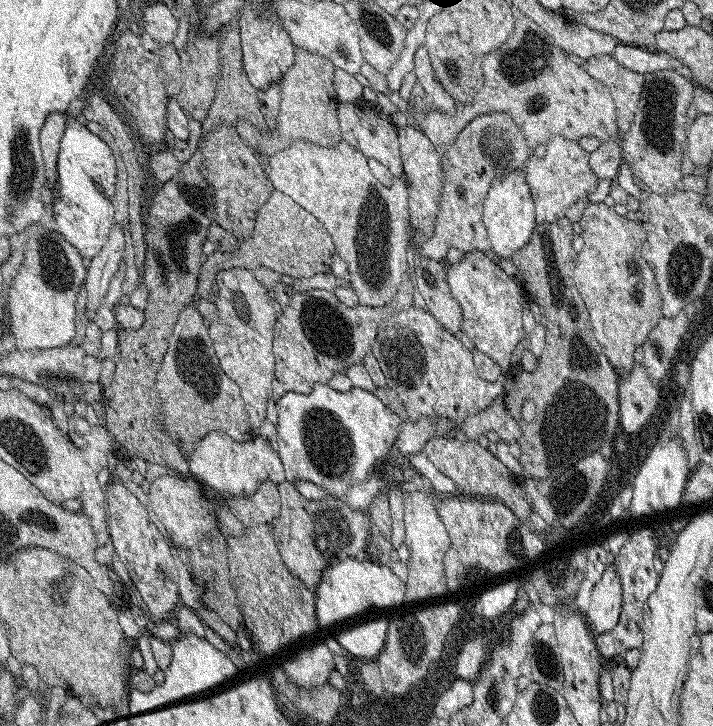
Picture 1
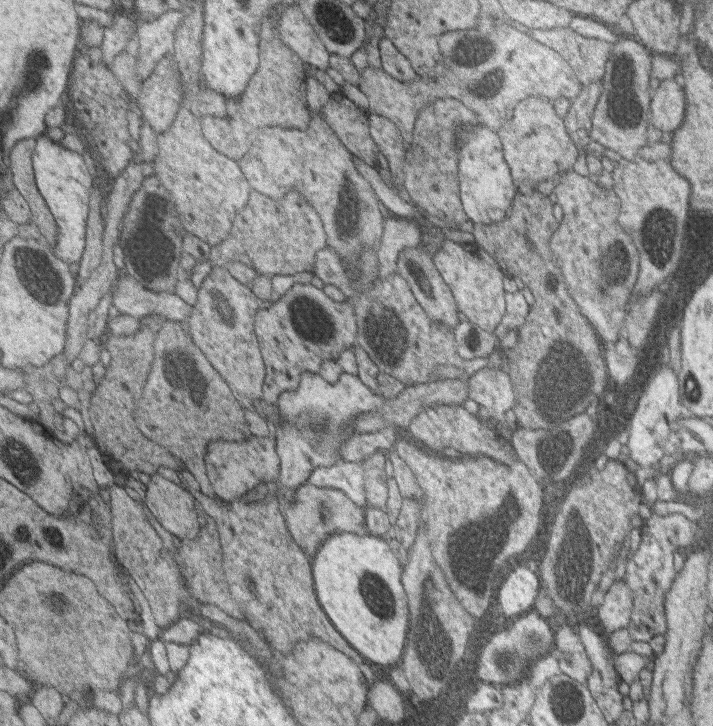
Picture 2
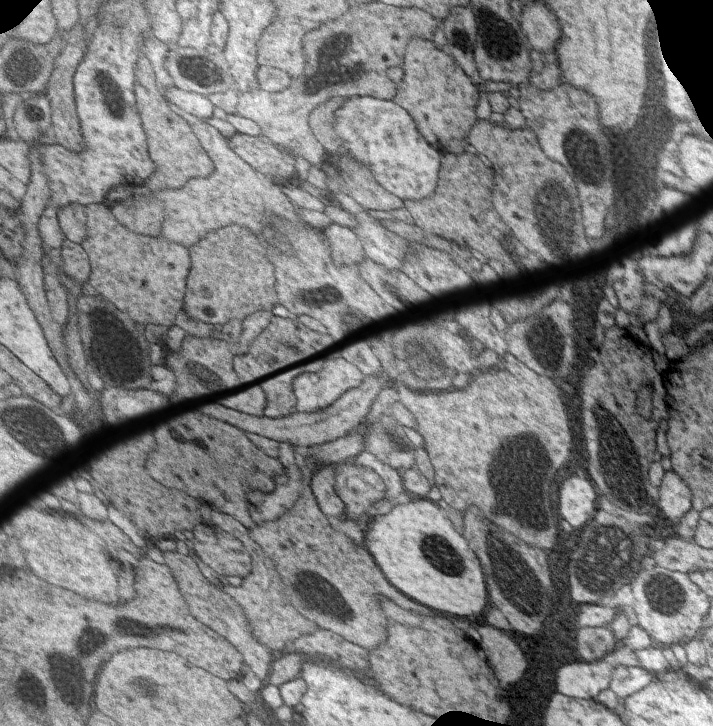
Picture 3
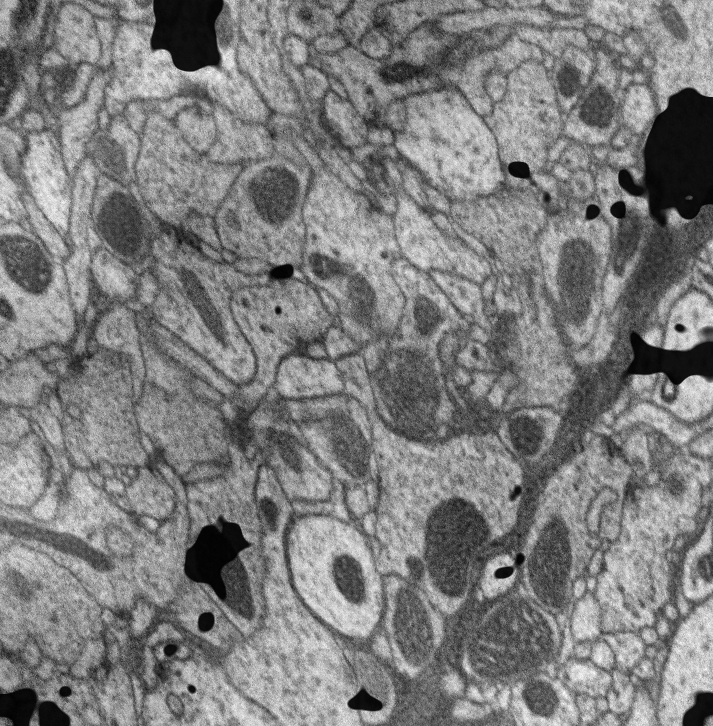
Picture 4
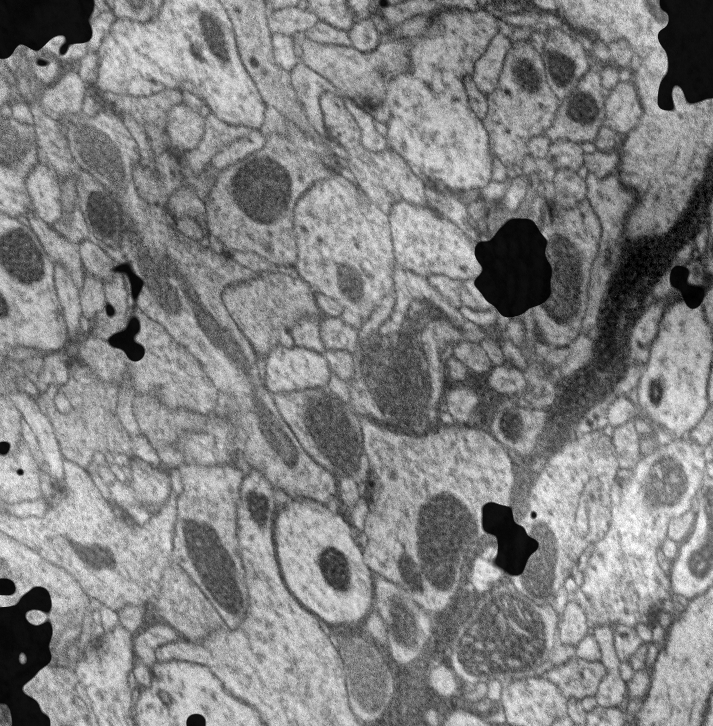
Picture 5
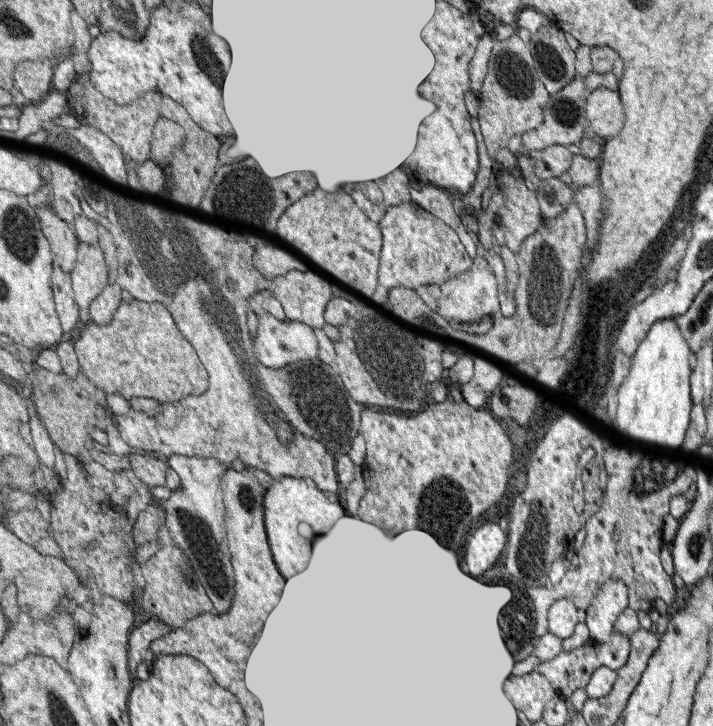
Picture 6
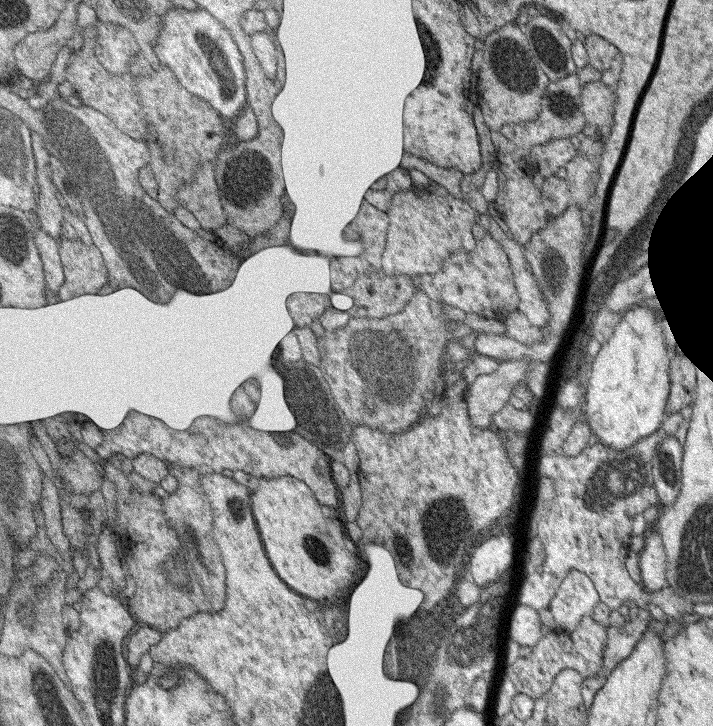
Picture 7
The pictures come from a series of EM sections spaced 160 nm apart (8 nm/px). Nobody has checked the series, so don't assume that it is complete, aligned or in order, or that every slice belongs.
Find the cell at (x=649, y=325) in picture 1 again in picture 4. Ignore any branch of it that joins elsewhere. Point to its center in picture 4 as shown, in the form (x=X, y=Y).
(x=575, y=249)

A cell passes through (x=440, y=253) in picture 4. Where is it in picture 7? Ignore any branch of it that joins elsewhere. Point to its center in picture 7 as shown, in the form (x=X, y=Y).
(x=416, y=248)

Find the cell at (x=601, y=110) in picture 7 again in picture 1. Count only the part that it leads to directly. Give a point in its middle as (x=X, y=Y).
(x=704, y=136)

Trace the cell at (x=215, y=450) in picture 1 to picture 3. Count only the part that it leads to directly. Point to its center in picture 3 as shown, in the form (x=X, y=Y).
(x=265, y=506)

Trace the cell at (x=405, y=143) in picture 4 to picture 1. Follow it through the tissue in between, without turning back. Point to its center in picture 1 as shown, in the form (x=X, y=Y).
(x=510, y=213)

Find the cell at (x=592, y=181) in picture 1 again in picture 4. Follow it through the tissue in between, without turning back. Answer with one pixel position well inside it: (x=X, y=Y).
(x=530, y=119)

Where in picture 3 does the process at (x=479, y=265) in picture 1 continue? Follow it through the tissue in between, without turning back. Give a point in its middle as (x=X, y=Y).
(x=434, y=271)

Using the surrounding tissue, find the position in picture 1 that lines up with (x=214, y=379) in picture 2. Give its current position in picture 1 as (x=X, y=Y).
(x=215, y=372)

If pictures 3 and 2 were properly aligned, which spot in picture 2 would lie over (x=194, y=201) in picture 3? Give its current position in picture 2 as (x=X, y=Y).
(x=267, y=139)

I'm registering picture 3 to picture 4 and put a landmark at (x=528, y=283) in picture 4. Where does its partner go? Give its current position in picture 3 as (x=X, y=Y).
(x=499, y=254)

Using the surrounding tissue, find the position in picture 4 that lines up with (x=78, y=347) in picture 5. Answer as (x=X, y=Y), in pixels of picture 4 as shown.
(x=78, y=347)

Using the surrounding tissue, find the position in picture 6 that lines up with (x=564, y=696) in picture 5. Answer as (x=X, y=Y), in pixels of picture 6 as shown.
(x=567, y=689)

